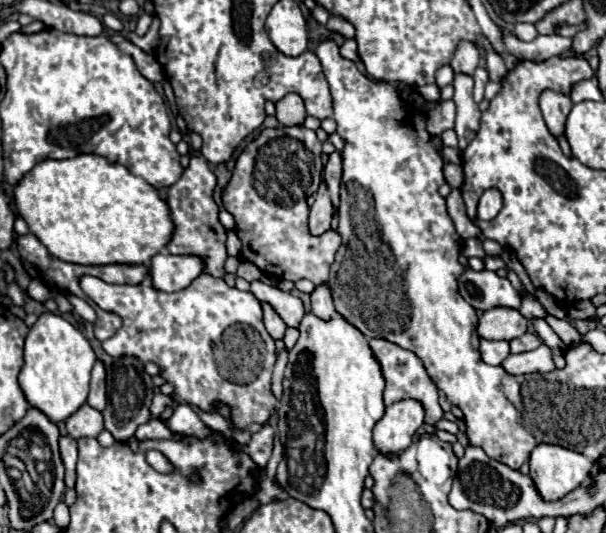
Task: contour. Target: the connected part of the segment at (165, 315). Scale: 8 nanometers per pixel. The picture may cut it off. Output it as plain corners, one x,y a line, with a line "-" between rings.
201,274
201,278
195,278
185,290
171,294
155,290
149,284
149,280
135,286
115,286
93,276
83,276
81,288
97,306
109,312
117,312
123,318
123,328
115,336
103,342
103,350
109,356
127,354
143,362
159,364
163,370
161,376
175,386
177,396
187,404
195,404
203,412
211,412
215,404
227,406
235,430
245,430
253,422
257,424
267,422
269,414
275,410
277,404
271,392
271,374
275,366
275,340
267,334
263,324
261,304
251,292
241,292
237,288
231,288
223,278
213,278
211,274

